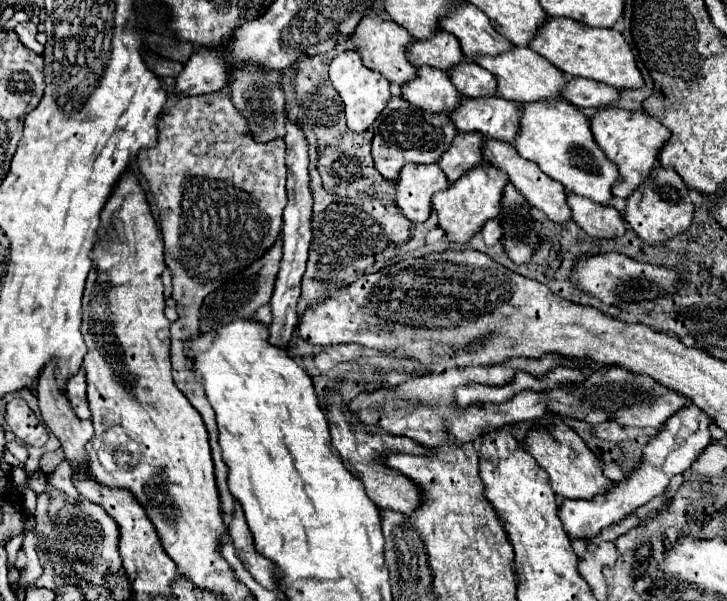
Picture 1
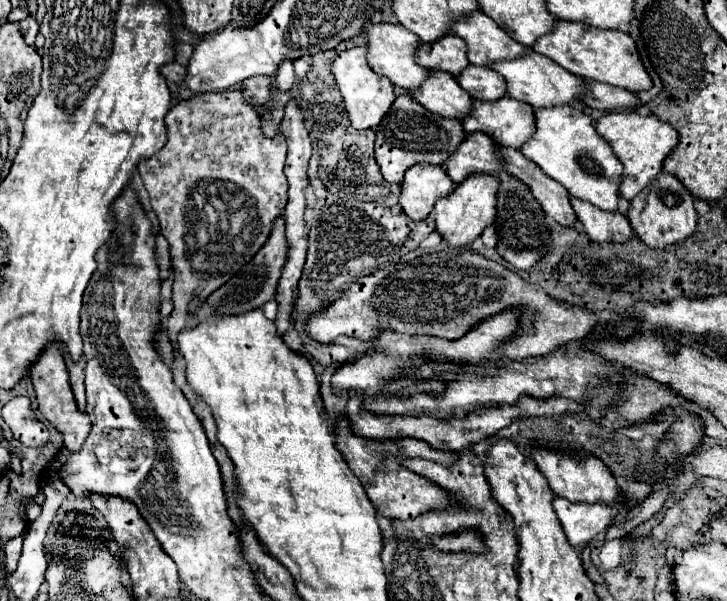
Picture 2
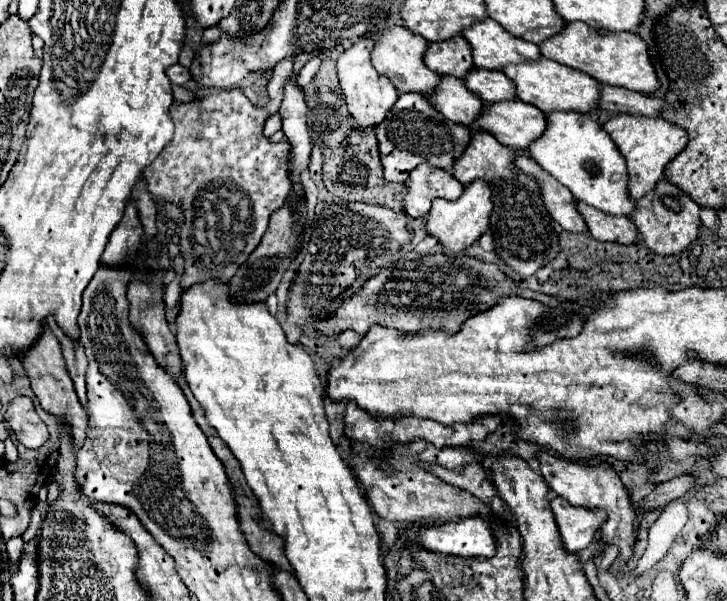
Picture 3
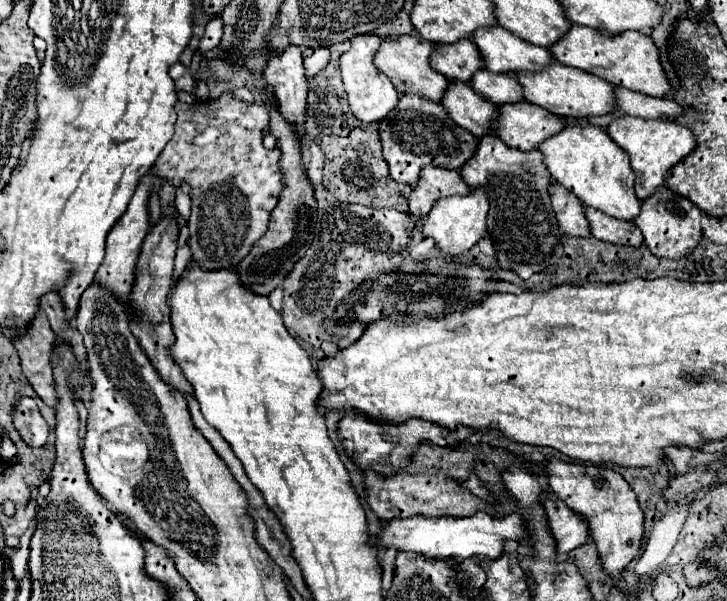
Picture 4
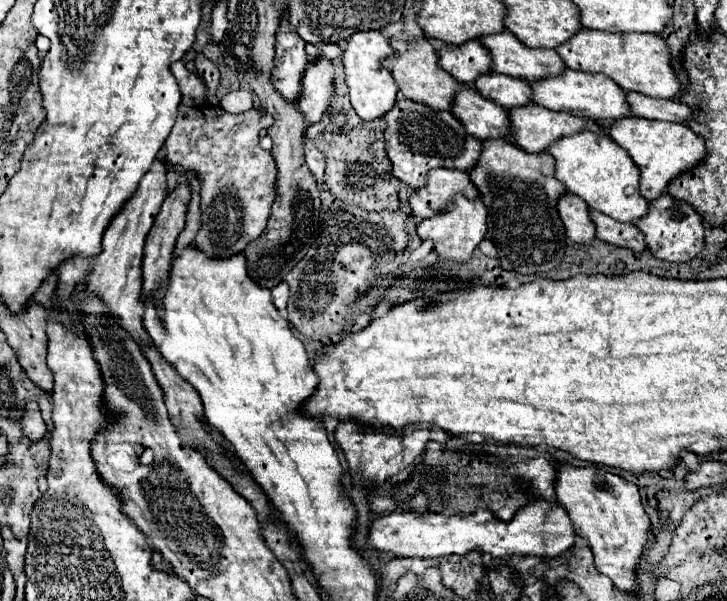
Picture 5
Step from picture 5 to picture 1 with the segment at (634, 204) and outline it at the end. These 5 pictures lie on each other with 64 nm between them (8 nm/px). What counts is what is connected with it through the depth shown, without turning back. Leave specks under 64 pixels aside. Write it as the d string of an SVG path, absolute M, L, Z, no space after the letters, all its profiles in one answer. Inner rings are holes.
M544 100L540 104L524 104L522 128L520 128L520 136L514 142L514 148L518 150L522 158L536 162L542 168L542 172L546 172L552 180L564 184L568 192L586 196L592 202L602 204L602 206L610 206L612 186L618 180L618 166L612 160L608 160L608 156L598 148L594 134L590 130L590 120L580 110L576 110L574 104L566 100Z

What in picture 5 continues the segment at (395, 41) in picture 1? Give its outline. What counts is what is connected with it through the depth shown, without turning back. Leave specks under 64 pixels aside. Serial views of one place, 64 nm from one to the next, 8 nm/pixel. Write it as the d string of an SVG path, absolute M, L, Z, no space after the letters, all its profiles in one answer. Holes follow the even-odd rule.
M416 38L416 40L410 40L406 52L402 52L402 54L396 52L396 56L386 60L384 66L390 68L390 72L394 72L394 80L398 82L402 94L408 100L414 100L414 102L424 104L424 106L434 108L434 110L452 110L452 102L454 102L456 94L464 88L470 88L470 86L454 80L452 74L444 72L440 68L438 60L440 60L440 56L434 50L432 42L426 38Z

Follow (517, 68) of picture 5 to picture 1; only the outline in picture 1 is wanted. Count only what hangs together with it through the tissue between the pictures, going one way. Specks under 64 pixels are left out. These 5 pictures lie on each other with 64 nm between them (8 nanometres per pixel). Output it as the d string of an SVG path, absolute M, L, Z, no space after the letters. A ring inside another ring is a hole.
M464 2L460 8L450 12L440 26L458 38L464 56L472 62L478 56L498 56L514 50L512 42L498 34L488 16L470 2Z

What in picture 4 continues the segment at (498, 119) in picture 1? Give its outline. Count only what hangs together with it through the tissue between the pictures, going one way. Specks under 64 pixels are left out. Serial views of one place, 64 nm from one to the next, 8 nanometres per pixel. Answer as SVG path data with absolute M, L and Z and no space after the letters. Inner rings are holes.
M516 102L500 106L500 132L496 134L504 144L528 152L568 126L570 122L564 116L556 116L530 102Z

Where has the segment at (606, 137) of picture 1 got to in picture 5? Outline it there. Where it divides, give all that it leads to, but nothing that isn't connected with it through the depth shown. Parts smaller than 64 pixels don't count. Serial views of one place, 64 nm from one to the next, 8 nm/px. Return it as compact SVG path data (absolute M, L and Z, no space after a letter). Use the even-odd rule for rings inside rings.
M630 116L614 122L614 126L610 128L610 138L618 146L622 146L630 154L634 164L640 168L640 194L648 202L660 198L676 176L692 172L708 156L704 138L696 136L688 126L676 122L658 122Z

